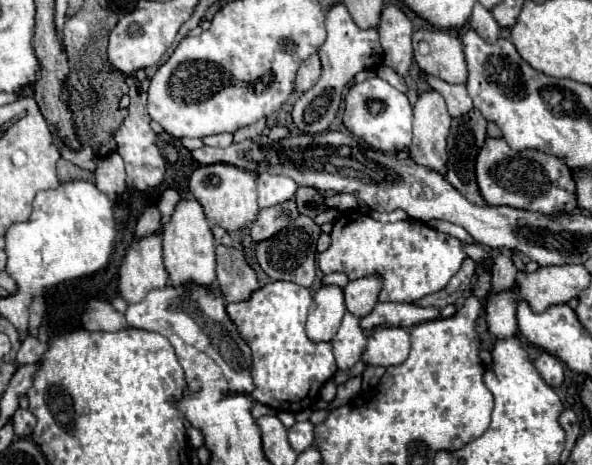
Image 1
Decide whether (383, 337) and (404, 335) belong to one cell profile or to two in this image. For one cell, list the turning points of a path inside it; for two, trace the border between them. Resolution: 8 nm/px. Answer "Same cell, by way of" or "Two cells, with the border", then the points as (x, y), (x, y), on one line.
Same cell, by way of (393, 334)

